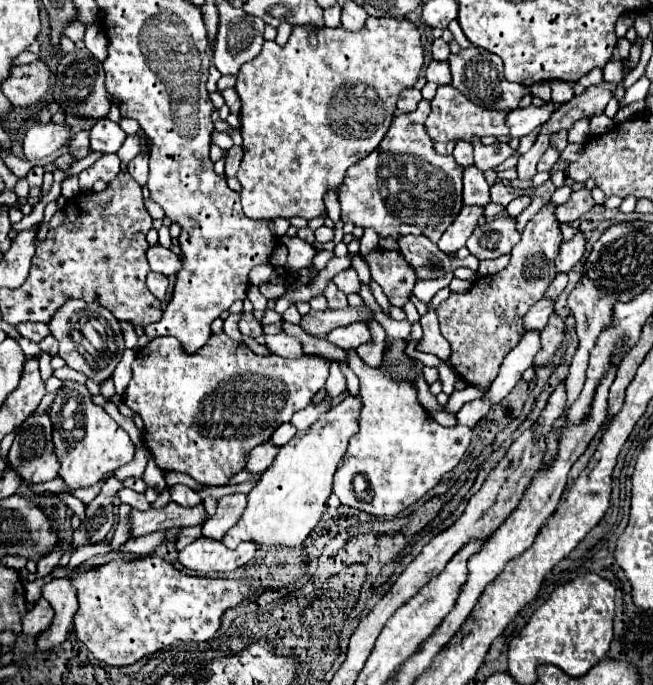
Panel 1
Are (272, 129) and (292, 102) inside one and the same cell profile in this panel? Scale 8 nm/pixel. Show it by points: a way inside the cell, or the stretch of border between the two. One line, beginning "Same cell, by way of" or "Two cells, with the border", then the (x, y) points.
Same cell, by way of (275, 117)

